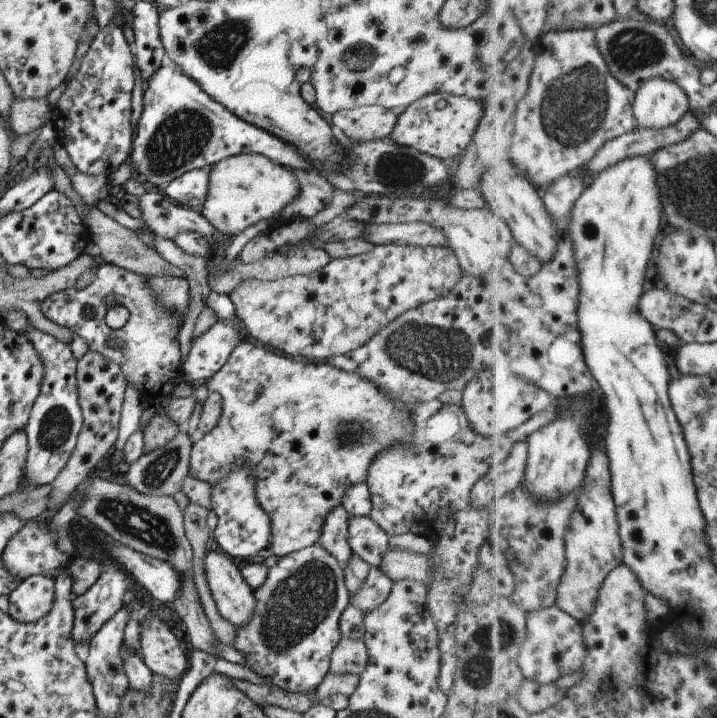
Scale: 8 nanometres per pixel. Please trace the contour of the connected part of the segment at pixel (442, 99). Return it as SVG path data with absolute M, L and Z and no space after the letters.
M430 93L398 113L390 138L397 145L413 148L438 160L456 158L464 150L470 150L469 144L478 128L480 118L482 118L480 101L464 98L464 95Z

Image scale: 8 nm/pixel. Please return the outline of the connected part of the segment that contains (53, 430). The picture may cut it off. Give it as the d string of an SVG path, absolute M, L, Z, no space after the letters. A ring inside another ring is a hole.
M28 326L23 333L28 342L34 345L34 350L40 354L44 366L44 382L40 386L40 394L32 405L24 428L28 443L28 454L24 464L24 488L30 489L54 482L60 471L64 470L75 449L83 416L76 390L77 360L72 355L70 346L40 332L34 326Z

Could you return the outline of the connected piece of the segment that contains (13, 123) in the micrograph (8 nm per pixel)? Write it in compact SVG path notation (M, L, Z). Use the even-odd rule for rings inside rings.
M47 98L13 99L12 106L10 106L10 128L16 135L32 134L50 120L48 110L50 110L50 104Z

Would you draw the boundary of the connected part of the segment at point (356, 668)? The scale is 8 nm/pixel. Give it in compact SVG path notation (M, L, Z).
M343 639L332 651L329 673L336 676L345 674L360 676L367 664L368 654L365 642Z

